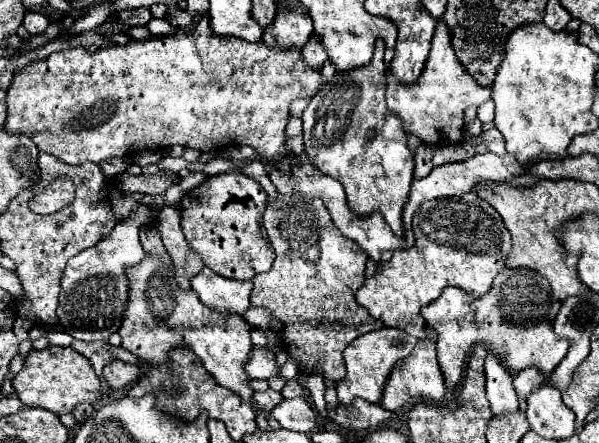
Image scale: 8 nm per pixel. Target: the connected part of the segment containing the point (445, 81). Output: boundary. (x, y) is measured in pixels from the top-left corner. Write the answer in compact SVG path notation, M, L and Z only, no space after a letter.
M442 23L436 25L428 61L414 85L402 85L388 73L386 105L390 113L400 117L406 133L420 137L426 145L460 145L464 129L464 109L470 105L482 105L488 99L490 89L476 85L476 81L460 65L450 45L450 31Z

